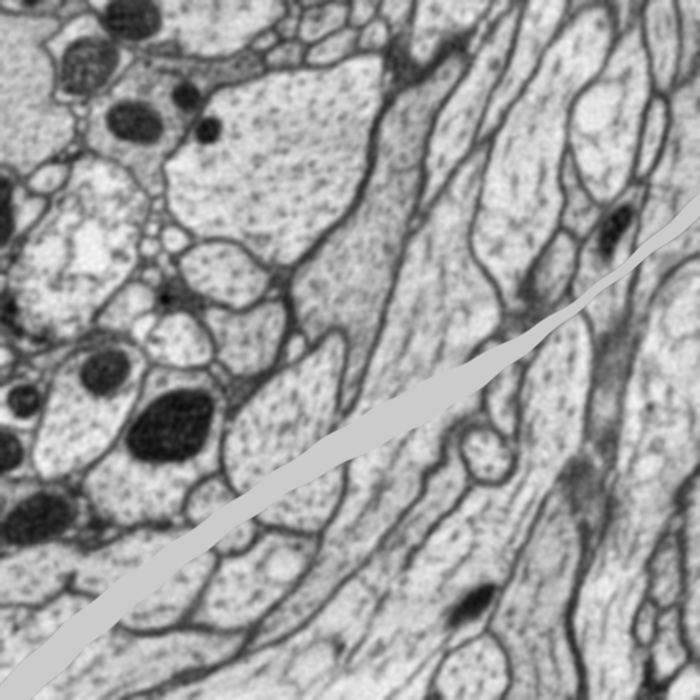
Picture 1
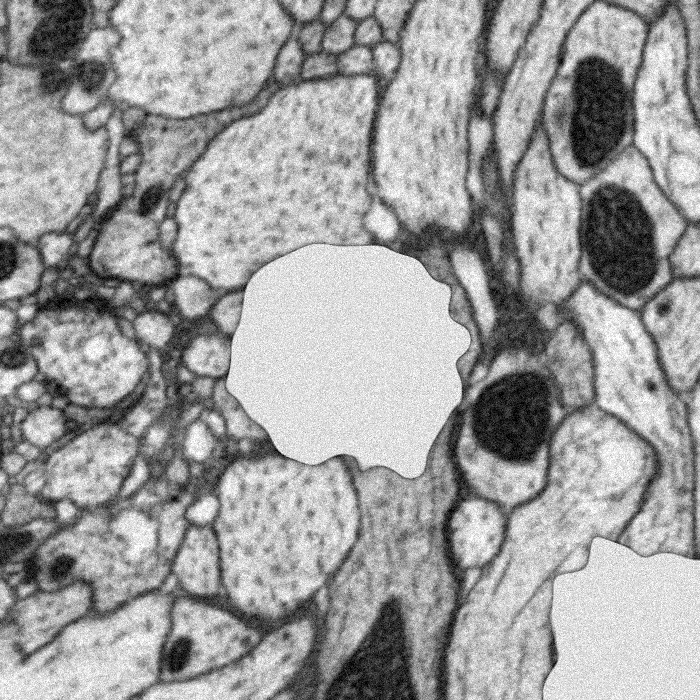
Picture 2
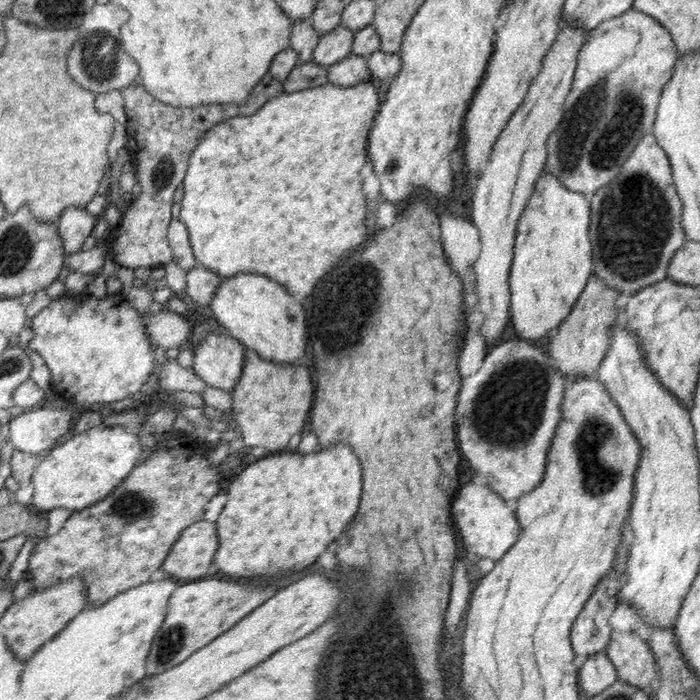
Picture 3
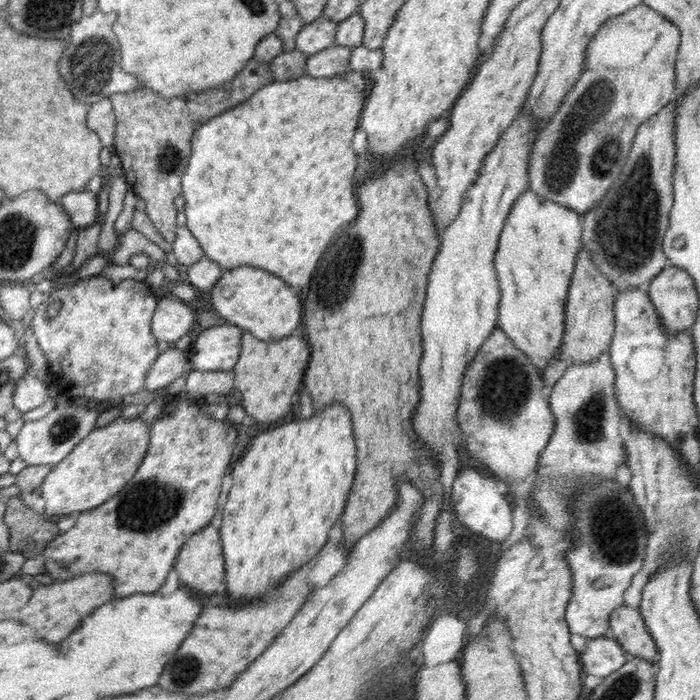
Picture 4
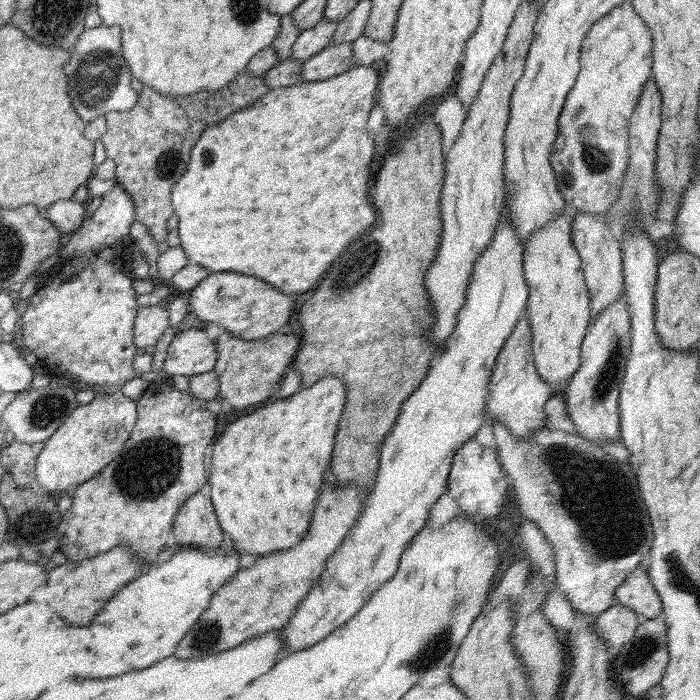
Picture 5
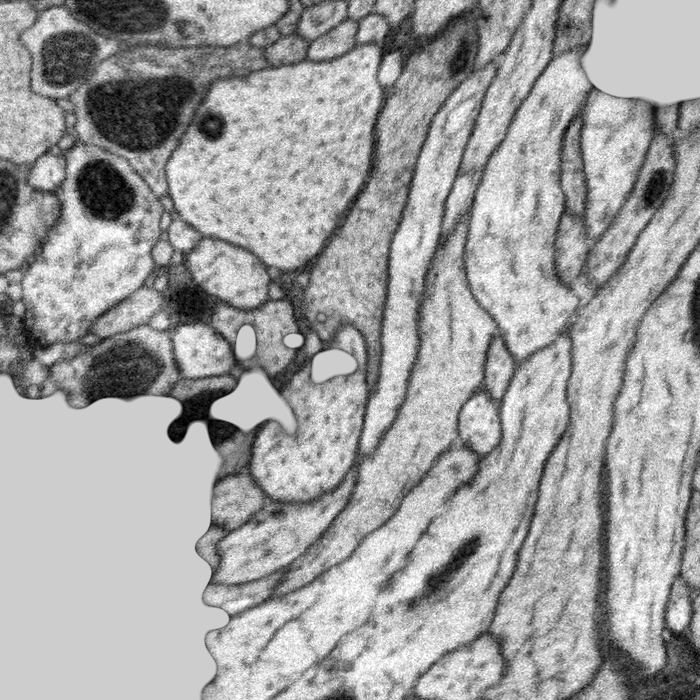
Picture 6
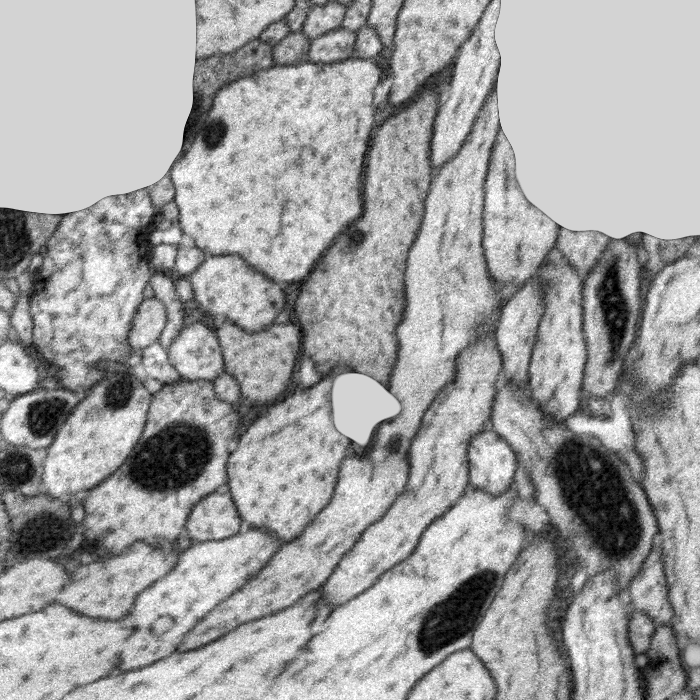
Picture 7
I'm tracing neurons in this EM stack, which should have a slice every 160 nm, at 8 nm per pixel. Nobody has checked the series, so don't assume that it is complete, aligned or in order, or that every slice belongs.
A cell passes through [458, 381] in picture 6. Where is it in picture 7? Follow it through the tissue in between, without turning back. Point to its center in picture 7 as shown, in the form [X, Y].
[450, 295]

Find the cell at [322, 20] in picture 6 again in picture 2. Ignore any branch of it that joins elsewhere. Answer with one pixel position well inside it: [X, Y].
[338, 37]

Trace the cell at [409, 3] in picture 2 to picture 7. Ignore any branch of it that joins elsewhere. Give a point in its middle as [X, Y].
[389, 0]

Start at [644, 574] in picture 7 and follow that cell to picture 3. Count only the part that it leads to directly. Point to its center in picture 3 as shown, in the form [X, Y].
[635, 664]

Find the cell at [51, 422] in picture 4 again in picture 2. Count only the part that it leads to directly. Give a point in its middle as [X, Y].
[41, 429]

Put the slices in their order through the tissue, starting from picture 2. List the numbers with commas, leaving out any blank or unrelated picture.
2, 3, 4, 5, 7, 1, 6

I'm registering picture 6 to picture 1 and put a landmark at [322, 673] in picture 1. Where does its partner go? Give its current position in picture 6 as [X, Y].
[295, 660]

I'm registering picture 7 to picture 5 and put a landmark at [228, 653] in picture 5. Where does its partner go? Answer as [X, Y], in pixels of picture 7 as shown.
[227, 647]

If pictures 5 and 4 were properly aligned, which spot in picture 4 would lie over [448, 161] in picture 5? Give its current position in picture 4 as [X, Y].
[429, 156]

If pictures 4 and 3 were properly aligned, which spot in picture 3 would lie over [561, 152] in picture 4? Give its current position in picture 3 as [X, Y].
[568, 153]

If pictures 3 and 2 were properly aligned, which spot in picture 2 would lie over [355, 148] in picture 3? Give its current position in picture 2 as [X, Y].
[358, 139]

